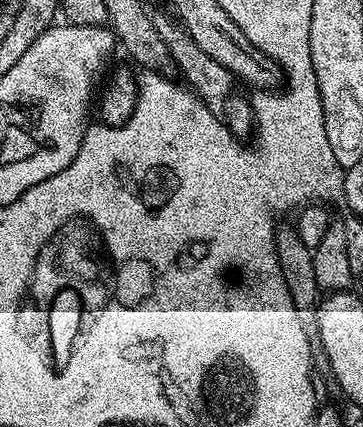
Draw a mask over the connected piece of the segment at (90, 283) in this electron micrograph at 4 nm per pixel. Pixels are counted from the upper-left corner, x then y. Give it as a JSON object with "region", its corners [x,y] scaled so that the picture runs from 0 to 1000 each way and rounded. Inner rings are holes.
{"region":[[[198,501],[182,515],[171,515],[99,581],[83,632],[72,642],[66,665],[72,670],[72,707],[94,703],[94,651],[110,623],[132,623],[116,632],[149,632],[160,646],[160,670],[171,670],[182,684],[204,684],[215,707],[242,693],[281,656],[292,656],[298,628],[314,618],[314,590],[298,571],[298,553],[287,548],[270,515],[259,515],[248,501]]]}

